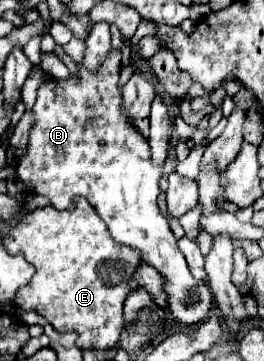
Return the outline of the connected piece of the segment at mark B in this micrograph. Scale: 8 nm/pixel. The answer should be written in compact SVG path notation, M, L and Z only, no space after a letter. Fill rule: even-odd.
M72 36L72 40L64 46L64 52L76 62L78 74L70 74L68 78L48 78L38 88L38 98L32 108L34 114L34 126L30 128L30 144L24 150L24 156L20 158L16 172L26 172L26 176L20 176L20 180L38 196L44 196L50 200L50 204L56 210L70 210L76 202L76 198L86 198L98 212L98 216L106 222L112 238L118 244L126 244L130 248L136 248L142 252L142 260L150 266L154 266L164 276L164 292L168 294L168 306L174 314L174 318L184 326L194 326L200 320L204 320L210 314L212 308L212 292L206 288L202 280L196 280L188 264L184 260L184 254L178 248L178 240L170 230L168 220L162 216L158 208L158 180L162 178L162 166L154 166L150 158L150 146L148 140L138 132L138 128L128 118L128 112L124 108L122 100L122 88L120 88L120 68L122 68L122 54L120 50L110 50L104 62L96 68L96 72L84 68L84 52L86 52L86 40Z

